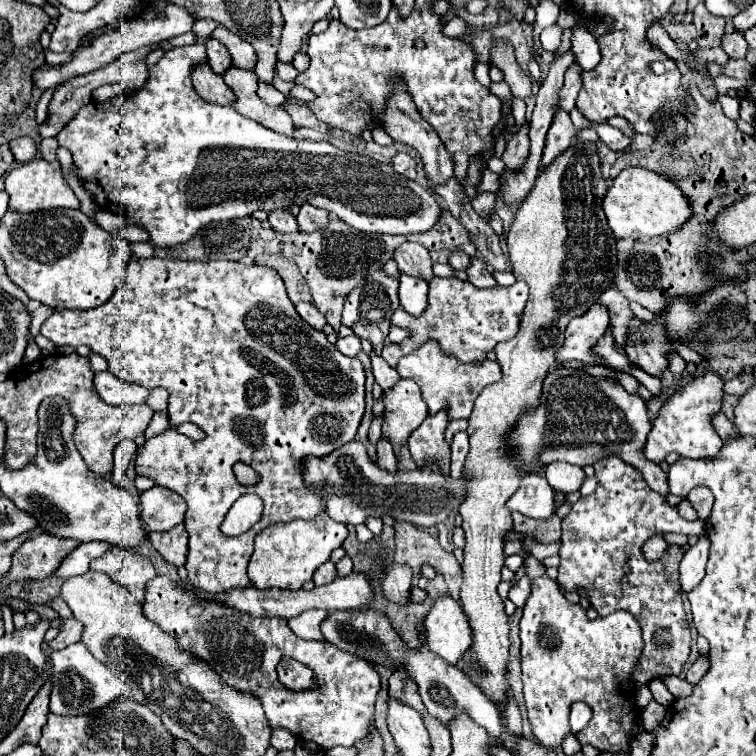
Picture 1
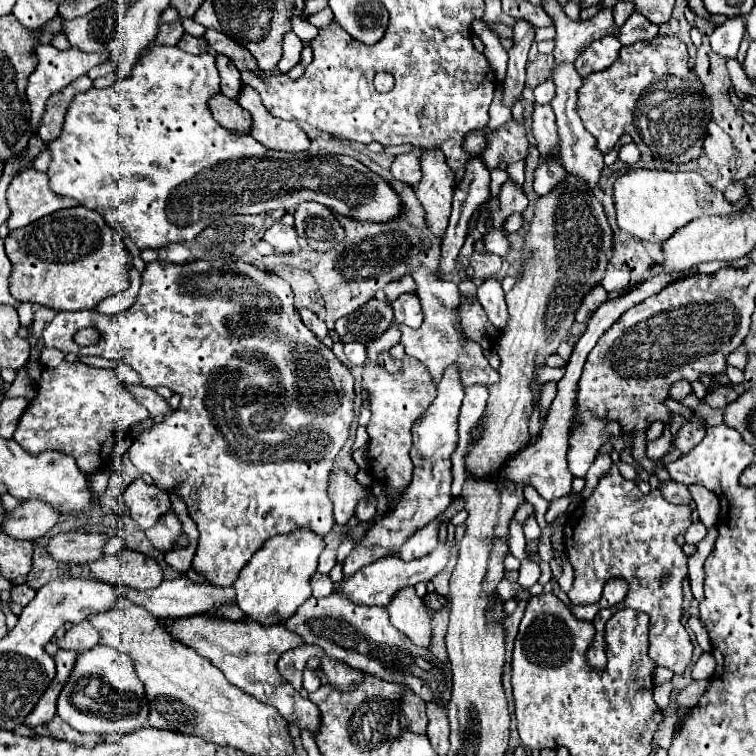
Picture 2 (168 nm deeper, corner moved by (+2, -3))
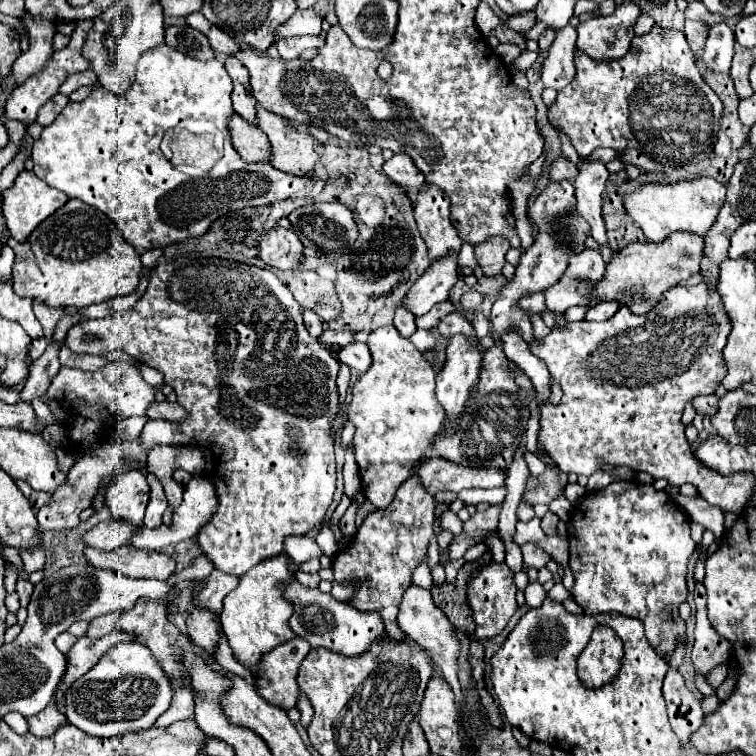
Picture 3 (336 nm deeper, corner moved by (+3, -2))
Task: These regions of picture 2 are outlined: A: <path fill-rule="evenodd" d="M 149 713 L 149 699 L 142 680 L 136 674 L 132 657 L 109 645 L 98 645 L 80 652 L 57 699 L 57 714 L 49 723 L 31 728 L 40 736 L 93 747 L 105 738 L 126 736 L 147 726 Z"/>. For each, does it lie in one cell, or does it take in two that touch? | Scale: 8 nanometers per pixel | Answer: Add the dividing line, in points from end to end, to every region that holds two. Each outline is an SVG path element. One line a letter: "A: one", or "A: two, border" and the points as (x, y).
A: two, border (57, 713), (79, 732), (96, 733), (105, 737)

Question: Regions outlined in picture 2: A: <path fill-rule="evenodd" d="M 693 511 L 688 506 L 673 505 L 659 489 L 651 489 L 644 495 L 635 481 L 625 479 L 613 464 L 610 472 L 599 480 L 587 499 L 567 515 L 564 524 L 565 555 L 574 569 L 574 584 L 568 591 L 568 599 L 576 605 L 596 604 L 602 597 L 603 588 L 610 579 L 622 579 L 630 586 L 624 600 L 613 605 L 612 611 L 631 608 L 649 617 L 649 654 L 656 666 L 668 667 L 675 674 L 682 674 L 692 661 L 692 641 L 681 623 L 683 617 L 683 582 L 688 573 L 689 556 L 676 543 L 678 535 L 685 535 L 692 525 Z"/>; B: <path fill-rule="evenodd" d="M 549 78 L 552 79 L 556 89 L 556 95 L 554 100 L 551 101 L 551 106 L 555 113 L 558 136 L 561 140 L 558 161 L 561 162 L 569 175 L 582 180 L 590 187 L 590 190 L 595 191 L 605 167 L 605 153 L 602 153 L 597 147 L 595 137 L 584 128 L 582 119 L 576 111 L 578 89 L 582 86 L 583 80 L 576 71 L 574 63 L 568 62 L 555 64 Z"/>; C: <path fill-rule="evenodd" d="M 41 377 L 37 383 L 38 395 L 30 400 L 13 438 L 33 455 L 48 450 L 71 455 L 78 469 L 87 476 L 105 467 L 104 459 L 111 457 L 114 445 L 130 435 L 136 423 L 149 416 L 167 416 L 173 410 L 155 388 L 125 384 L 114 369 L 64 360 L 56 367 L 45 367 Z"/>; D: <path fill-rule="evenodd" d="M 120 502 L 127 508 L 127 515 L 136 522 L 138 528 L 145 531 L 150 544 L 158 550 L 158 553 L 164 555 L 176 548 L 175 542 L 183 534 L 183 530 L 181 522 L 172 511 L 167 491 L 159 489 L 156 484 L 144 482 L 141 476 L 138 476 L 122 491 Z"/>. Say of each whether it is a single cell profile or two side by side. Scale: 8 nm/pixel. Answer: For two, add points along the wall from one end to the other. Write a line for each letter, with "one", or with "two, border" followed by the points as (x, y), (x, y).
A: one
B: one
C: two, border (126, 384), (125, 386), (135, 399), (150, 415)
D: two, border (171, 510), (169, 509), (145, 531)

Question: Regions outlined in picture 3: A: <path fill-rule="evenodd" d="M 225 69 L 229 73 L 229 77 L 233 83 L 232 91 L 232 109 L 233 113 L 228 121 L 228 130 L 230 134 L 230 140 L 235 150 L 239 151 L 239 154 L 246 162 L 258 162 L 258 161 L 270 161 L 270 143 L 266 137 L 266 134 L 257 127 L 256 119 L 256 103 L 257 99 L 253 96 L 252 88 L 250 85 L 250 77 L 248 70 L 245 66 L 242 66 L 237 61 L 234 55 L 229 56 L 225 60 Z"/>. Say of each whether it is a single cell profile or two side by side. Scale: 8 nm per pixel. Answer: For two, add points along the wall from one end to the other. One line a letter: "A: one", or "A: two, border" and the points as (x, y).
A: two, border (233, 112), (238, 113), (255, 125)

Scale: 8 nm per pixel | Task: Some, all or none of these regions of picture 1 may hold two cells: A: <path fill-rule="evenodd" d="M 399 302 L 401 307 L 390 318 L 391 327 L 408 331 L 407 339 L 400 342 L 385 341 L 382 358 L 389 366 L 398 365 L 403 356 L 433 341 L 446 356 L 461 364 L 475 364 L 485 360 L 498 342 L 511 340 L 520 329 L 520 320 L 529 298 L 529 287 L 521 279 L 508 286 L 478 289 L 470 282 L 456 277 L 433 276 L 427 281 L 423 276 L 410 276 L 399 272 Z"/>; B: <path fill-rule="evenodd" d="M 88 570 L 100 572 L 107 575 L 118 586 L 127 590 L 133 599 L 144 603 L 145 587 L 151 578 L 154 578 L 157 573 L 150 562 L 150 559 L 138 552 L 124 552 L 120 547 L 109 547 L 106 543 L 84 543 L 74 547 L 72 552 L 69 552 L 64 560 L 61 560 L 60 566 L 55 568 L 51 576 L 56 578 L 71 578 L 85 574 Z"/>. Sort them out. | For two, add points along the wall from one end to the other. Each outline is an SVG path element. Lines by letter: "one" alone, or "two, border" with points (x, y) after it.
A: two, border (429, 281), (425, 308), (419, 315), (413, 315), (403, 307), (400, 307)
B: two, border (109, 549), (96, 557), (88, 565), (89, 569)

